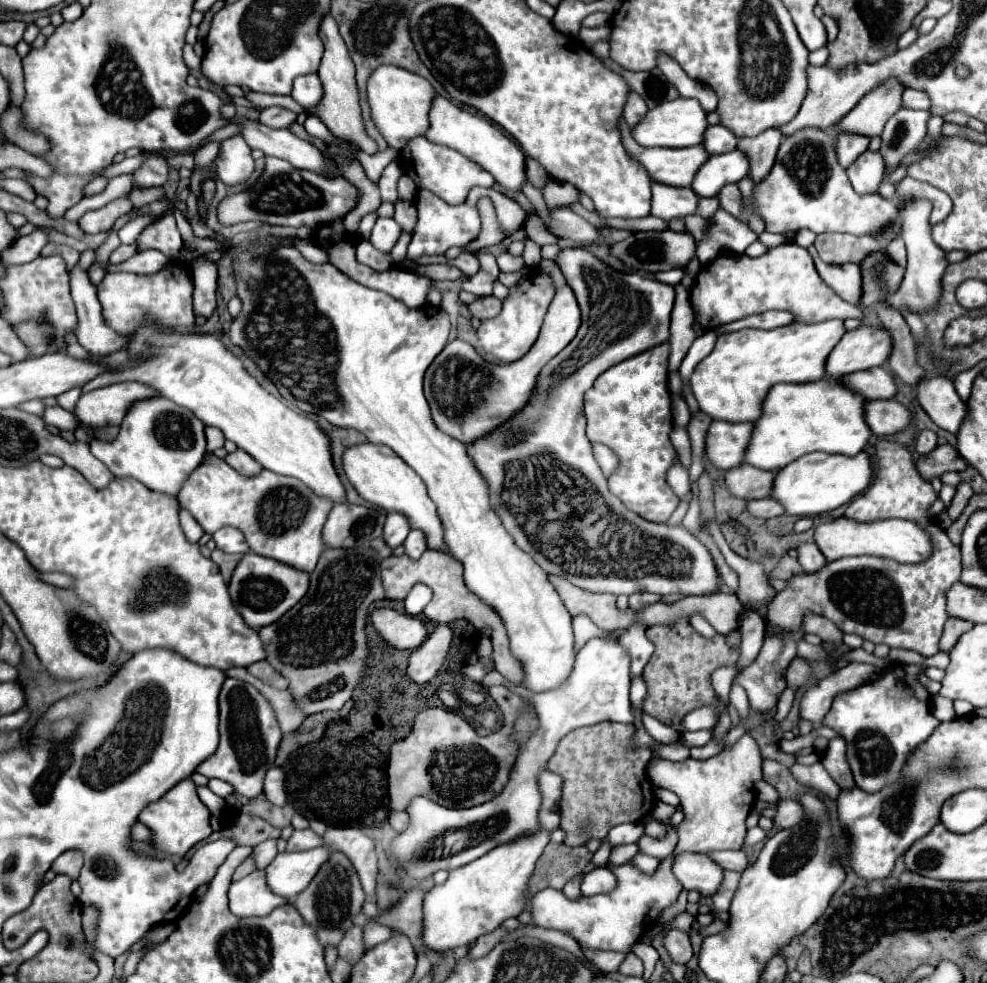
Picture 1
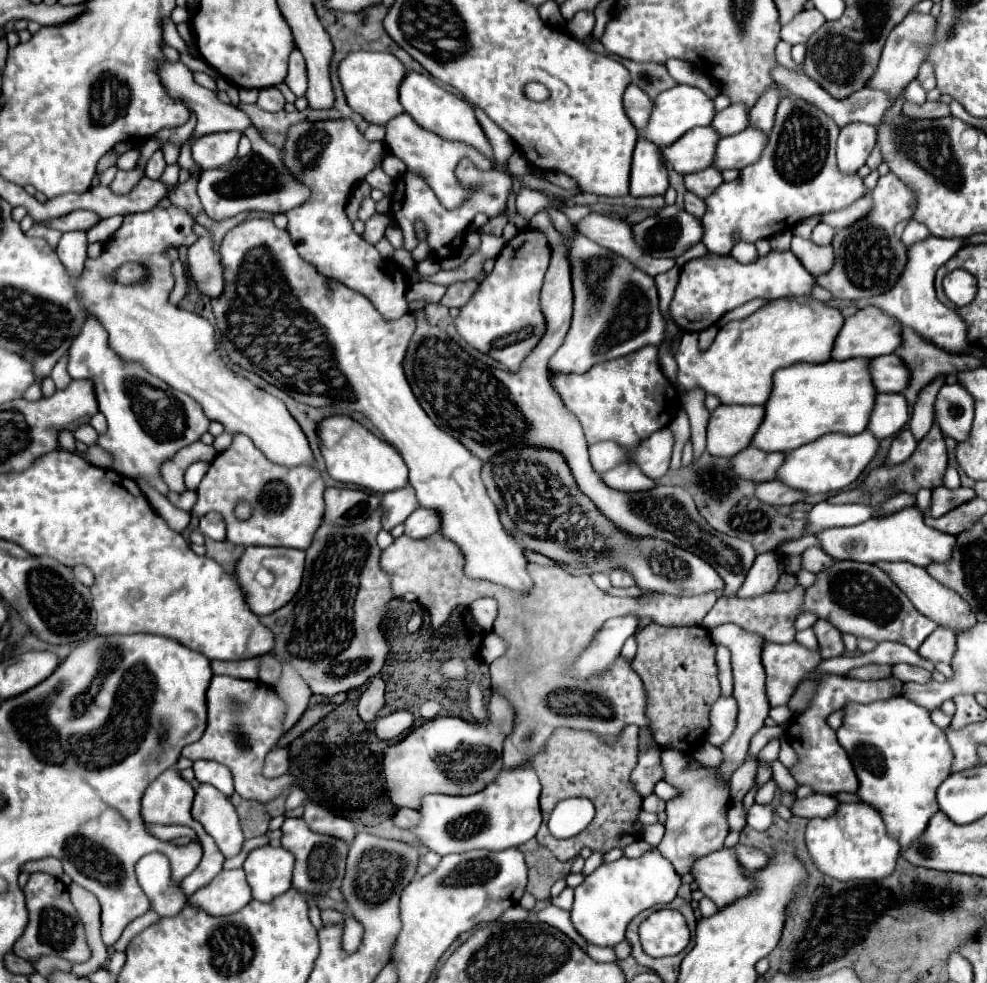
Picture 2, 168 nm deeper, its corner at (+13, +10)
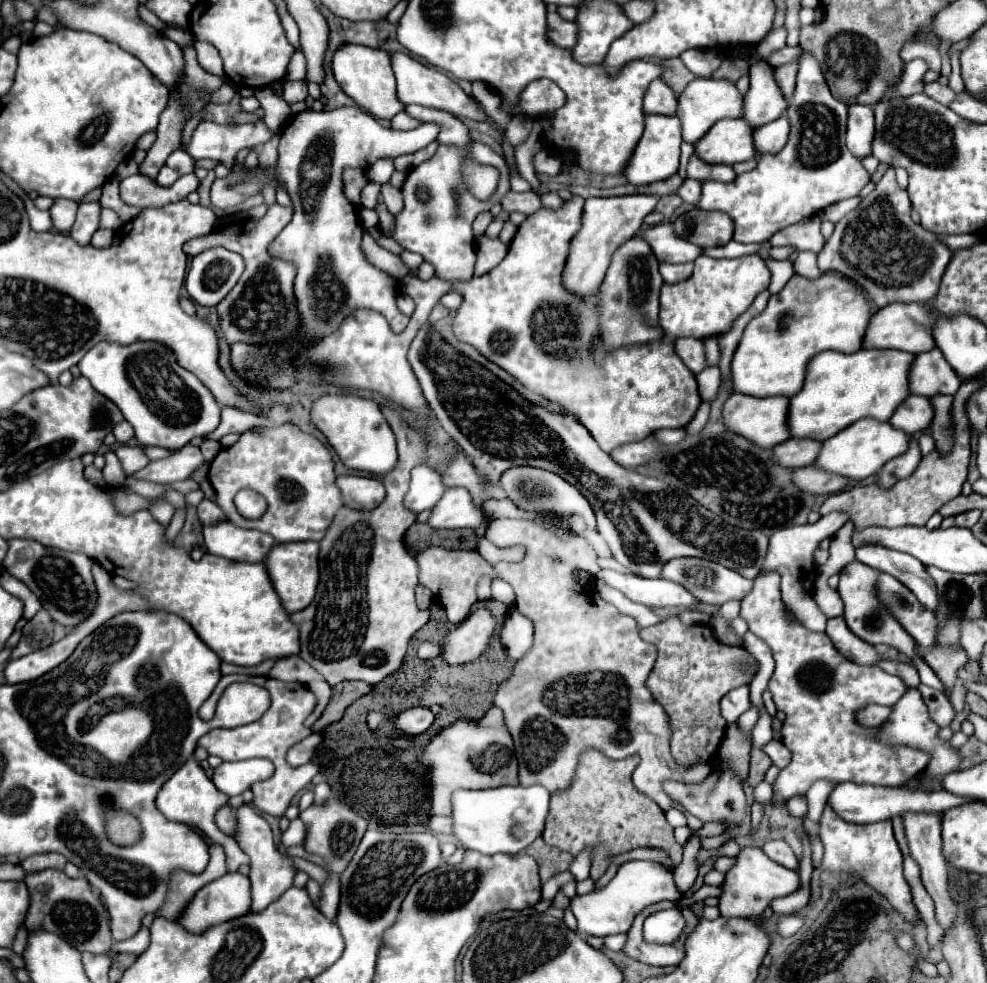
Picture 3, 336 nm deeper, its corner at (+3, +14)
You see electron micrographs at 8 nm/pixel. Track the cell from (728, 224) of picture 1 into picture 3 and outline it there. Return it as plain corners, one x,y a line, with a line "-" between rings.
684,179
684,183
678,187
678,197
682,197
682,201
696,205
700,199
700,181
694,179

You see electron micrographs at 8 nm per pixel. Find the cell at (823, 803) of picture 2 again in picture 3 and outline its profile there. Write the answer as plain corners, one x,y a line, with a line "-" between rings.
842,783
842,785
836,785
836,789
828,797
828,803
848,823
876,823
876,821
890,821
892,817
902,817
904,813
936,813
936,815
944,815
948,809
966,805
968,801
964,797
954,797
954,793
950,793
946,789
922,791
922,789
908,789
908,787

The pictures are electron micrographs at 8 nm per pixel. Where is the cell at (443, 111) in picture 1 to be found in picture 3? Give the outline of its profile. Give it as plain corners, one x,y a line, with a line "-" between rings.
390,53
390,61
392,61
392,69
394,69
394,75
396,75
396,83
398,83
396,95
404,105
416,103
416,105
448,111
456,117
468,117
468,119
474,119
474,121
484,119
484,111
478,107
478,103
472,97
468,97
448,75
440,73
434,67
420,65
416,59
412,59
406,53

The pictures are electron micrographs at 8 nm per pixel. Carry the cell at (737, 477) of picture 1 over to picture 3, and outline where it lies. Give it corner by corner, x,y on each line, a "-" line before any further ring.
794,437
782,445
776,445
772,451
774,451
774,461
778,465
798,469
812,465
820,453
820,447
822,447
820,441
806,441

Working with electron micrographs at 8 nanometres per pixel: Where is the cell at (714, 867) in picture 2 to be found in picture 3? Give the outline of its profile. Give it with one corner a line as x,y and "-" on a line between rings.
744,847
738,857
736,857
736,865
726,873
726,881
724,881
724,893
720,897
720,915
726,919
750,919
754,923
762,923
764,921
764,911
768,909
768,903
774,897
784,897
790,895
794,891
798,891
802,887
800,875
798,871
786,869
782,865
778,865
776,861
770,861
762,849
752,849
752,847

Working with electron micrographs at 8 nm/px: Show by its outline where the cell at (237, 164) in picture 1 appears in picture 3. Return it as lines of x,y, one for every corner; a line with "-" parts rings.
202,121
194,129
184,149
194,159
216,159
226,167
232,167
240,149
252,149
270,141
272,137
274,133
262,121
242,125
218,125
212,121

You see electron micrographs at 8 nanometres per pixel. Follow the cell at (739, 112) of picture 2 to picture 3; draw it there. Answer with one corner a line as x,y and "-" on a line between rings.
766,63
750,67
750,89
744,97
744,119
752,127
766,125
782,117
788,109
788,101
778,89
772,69

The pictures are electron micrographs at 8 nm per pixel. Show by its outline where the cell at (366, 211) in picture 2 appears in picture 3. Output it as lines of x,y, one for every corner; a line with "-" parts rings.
368,181
368,183
364,185
364,189
362,189
362,207
366,207
366,209
374,209
374,207
376,207
378,193
380,193
380,185

